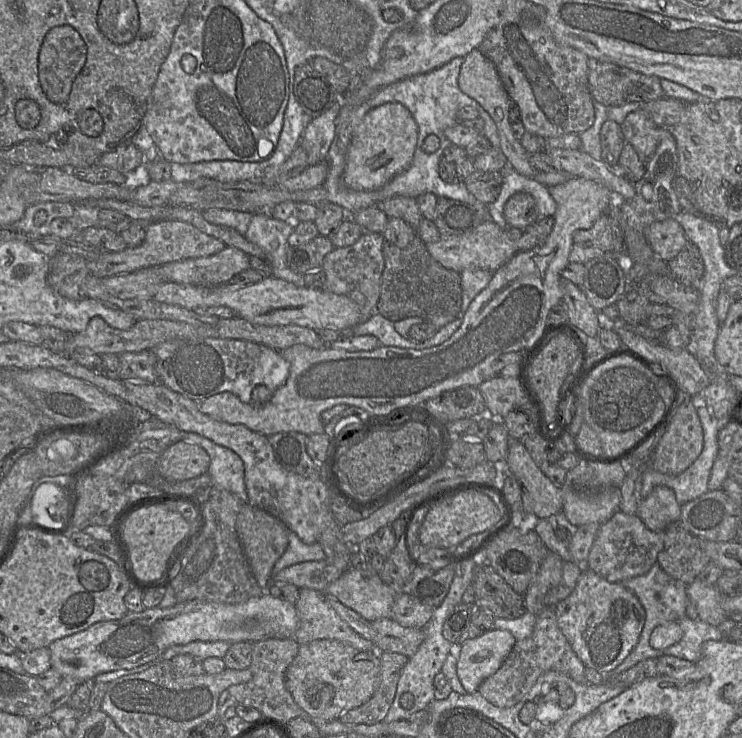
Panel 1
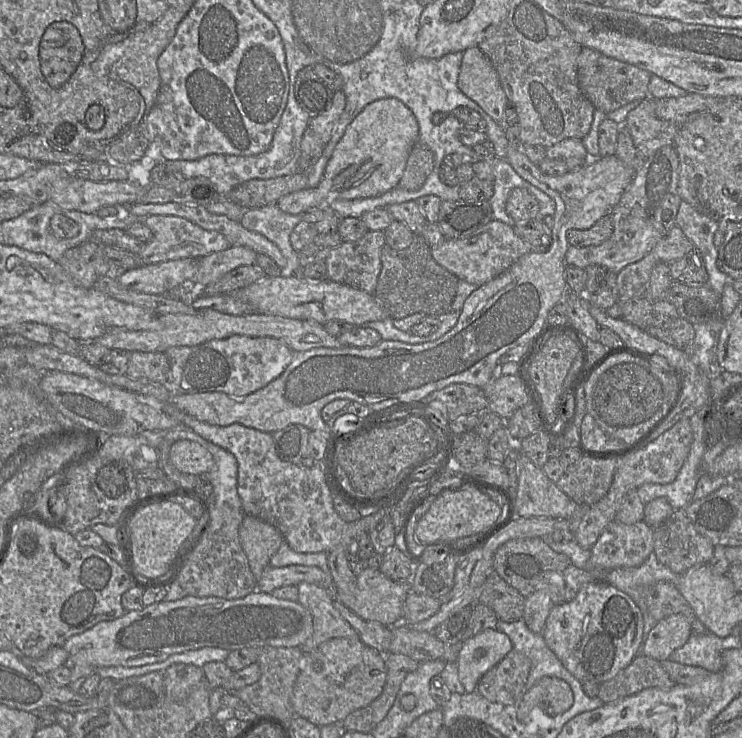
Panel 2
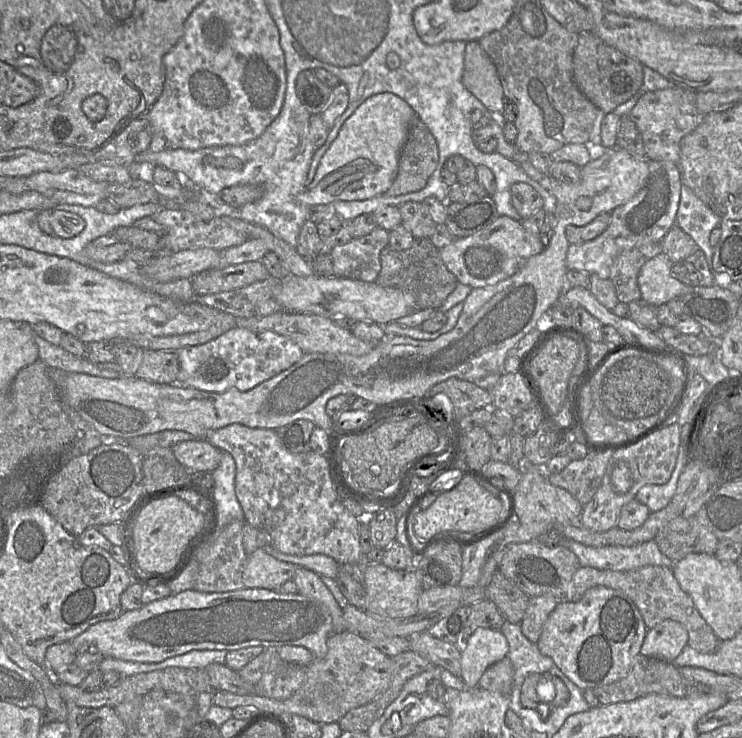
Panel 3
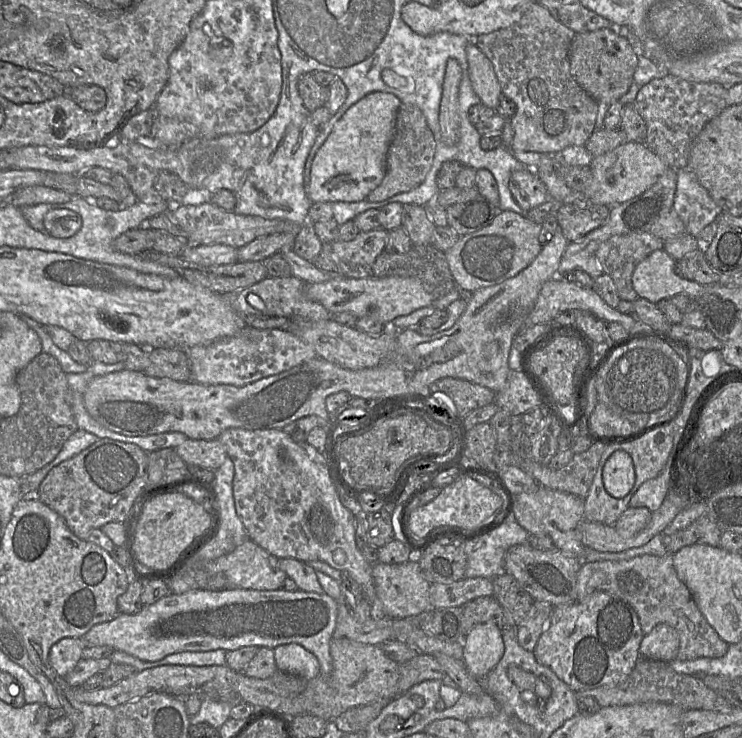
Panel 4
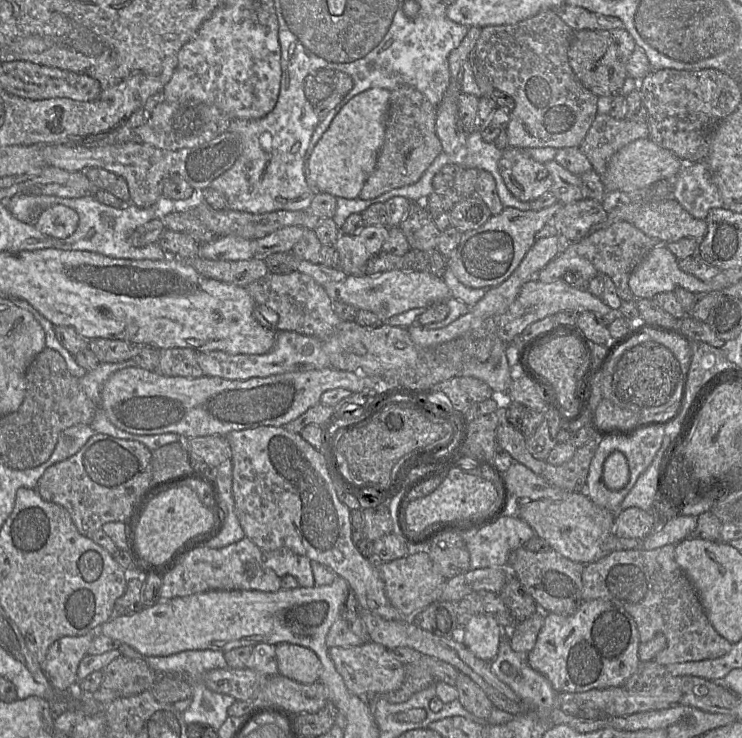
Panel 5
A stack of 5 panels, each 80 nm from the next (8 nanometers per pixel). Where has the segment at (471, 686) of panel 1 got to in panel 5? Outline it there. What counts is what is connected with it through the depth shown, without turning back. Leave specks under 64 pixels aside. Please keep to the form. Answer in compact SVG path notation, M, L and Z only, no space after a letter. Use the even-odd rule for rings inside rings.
M475 615L463 629L463 644L487 662L496 657L502 639L503 630L491 615Z

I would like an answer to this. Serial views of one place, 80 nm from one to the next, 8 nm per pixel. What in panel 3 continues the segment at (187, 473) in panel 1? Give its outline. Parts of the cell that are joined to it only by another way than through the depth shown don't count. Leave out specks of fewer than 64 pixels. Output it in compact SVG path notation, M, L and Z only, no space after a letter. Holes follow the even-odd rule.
M206 439L182 441L172 450L178 462L188 471L213 472L222 456L222 451Z

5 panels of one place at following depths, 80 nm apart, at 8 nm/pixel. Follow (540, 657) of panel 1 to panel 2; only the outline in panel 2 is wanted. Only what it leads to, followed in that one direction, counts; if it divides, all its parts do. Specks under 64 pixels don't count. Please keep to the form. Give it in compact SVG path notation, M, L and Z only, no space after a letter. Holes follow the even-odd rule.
M512 649L481 677L476 691L491 702L513 705L526 684L530 670L530 659Z

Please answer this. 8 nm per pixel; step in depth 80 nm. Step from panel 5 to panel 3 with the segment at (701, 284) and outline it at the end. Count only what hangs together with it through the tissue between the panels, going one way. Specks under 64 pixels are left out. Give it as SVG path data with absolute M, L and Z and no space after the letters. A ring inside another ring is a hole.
M660 253L643 265L637 280L641 299L658 307L693 290L694 287L672 276L673 264L665 254Z

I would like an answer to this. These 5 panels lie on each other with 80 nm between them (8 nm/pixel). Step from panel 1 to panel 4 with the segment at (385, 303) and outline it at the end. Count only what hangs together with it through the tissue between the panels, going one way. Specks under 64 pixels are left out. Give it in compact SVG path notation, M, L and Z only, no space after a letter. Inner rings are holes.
M432 244L413 245L410 251L404 254L390 254L383 251L373 264L372 276L417 278L433 300L458 288L450 272L445 253Z

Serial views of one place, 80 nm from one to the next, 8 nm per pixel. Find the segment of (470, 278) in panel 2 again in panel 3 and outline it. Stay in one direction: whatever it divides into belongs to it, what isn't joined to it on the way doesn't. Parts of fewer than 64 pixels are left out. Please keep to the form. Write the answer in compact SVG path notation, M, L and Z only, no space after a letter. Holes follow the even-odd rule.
M499 216L487 228L462 239L455 239L451 244L439 250L441 259L458 282L472 289L495 285L519 271L527 260L544 250L539 235L527 232L520 222Z

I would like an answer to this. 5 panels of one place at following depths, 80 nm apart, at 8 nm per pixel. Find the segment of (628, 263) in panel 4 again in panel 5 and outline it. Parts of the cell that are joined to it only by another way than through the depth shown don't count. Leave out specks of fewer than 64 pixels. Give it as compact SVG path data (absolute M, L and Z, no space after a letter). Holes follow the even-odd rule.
M617 221L590 232L577 242L563 242L561 252L565 255L582 256L588 259L598 271L598 275L607 275L612 279L622 301L633 301L636 299L629 288L632 271L652 249L665 245L665 242L647 236L633 224L627 221Z

